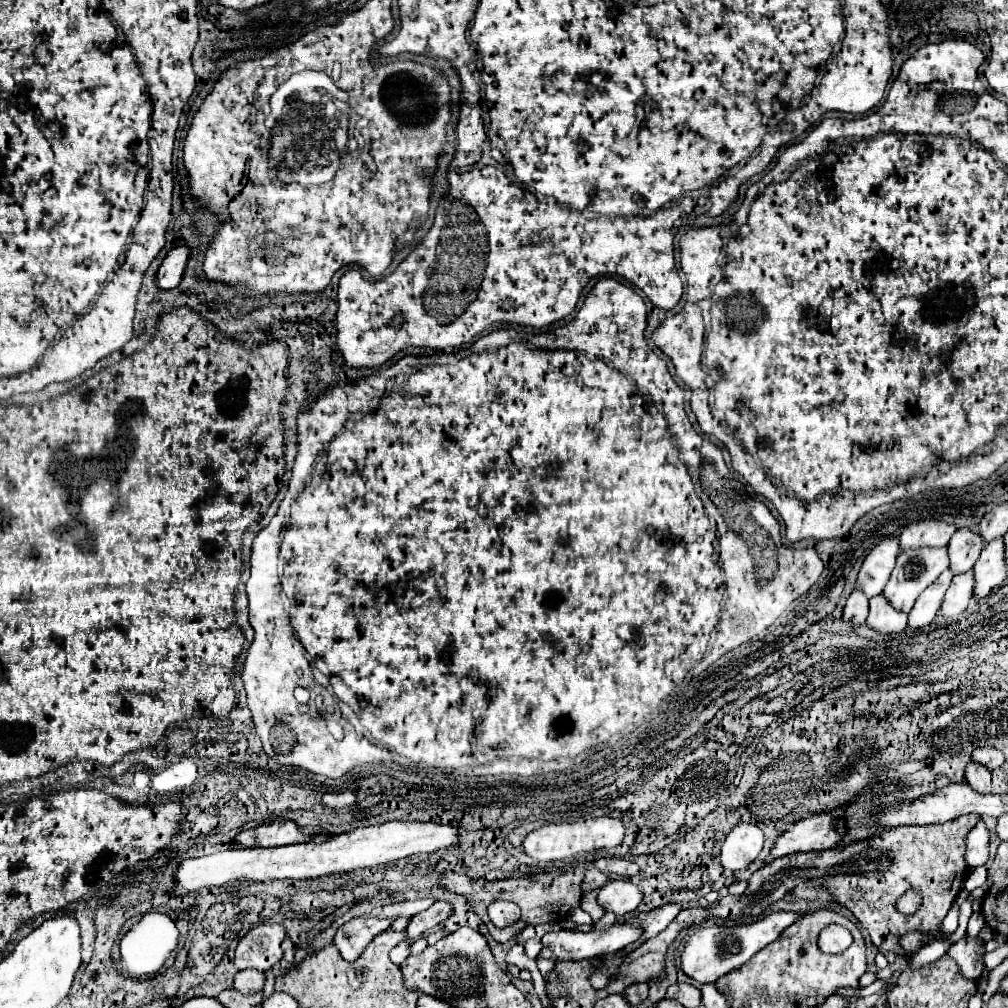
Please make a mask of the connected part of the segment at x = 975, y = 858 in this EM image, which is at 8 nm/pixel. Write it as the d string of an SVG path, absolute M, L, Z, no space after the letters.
M978 822L968 834L968 848L966 848L966 864L970 868L984 866L988 860L988 830L984 822Z

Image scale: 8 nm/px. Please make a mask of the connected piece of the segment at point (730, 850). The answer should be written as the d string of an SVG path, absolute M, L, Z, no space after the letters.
M736 824L722 844L722 866L736 872L748 868L748 864L760 854L764 834L756 824Z

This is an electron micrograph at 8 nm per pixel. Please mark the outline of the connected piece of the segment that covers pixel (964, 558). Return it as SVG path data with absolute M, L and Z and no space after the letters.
M960 528L948 544L950 568L954 570L954 574L962 574L964 570L970 570L976 558L980 556L982 548L984 548L984 540L978 532L970 528Z

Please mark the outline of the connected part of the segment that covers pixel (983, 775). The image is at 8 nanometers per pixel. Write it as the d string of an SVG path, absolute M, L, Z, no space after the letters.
M968 762L966 780L972 788L976 788L976 792L980 792L980 794L990 792L990 770L986 766L982 766L980 762Z

